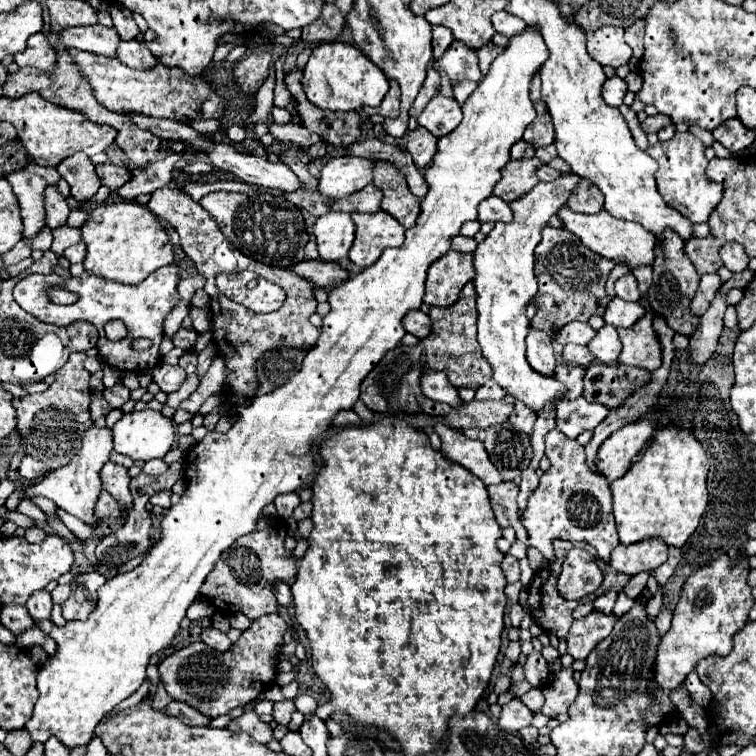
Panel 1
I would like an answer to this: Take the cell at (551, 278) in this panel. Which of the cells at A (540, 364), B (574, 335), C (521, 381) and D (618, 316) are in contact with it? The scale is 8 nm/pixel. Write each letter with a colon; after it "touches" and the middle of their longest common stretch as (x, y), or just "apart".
A: touches (542, 331)
B: touches (569, 323)
C: touches (534, 262)
D: touches (607, 305)

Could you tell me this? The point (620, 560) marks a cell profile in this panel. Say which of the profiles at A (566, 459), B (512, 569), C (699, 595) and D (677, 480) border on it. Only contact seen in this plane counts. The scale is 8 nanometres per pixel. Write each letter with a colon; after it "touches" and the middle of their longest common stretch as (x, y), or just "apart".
A: touches (612, 551)
B: apart
C: apart
D: touches (646, 540)

